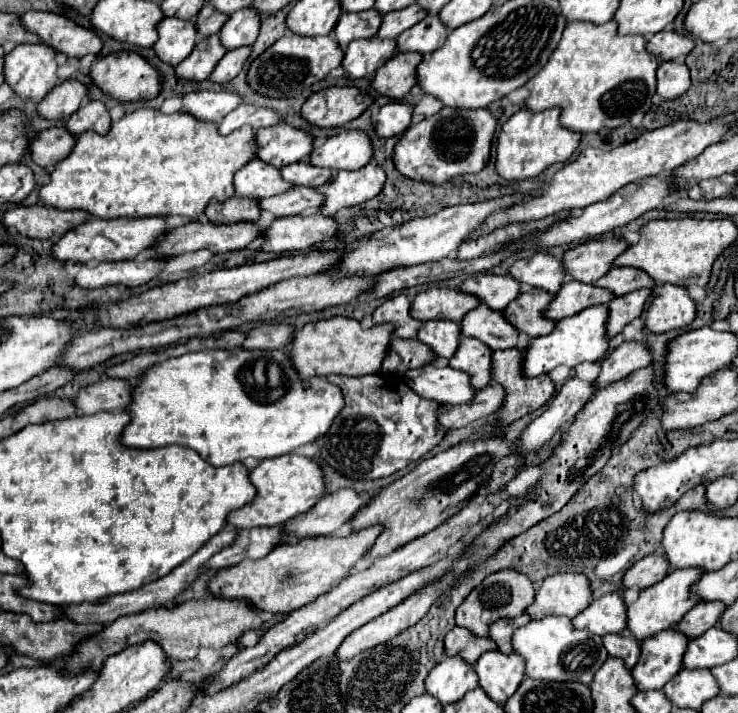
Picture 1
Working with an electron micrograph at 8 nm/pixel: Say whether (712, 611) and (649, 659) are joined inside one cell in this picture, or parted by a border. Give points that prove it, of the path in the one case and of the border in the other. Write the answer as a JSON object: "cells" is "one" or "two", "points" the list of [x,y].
{"cells":"two","points":[[677,627],[677,629],[680,632],[682,632],[682,634],[684,634],[686,638],[689,638],[689,640]]}

